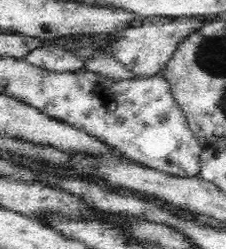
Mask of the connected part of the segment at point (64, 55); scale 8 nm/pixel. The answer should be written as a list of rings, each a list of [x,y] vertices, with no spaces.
[[[48,44],[34,49],[26,57],[32,65],[53,72],[81,72],[85,69],[85,60],[76,53],[62,48],[58,44]]]

